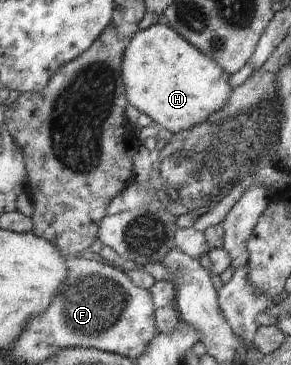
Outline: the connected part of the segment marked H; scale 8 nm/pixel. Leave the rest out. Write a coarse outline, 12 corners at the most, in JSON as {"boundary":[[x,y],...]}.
{"boundary":[[165,23],[121,59],[126,103],[173,134],[227,105],[229,77]]}

